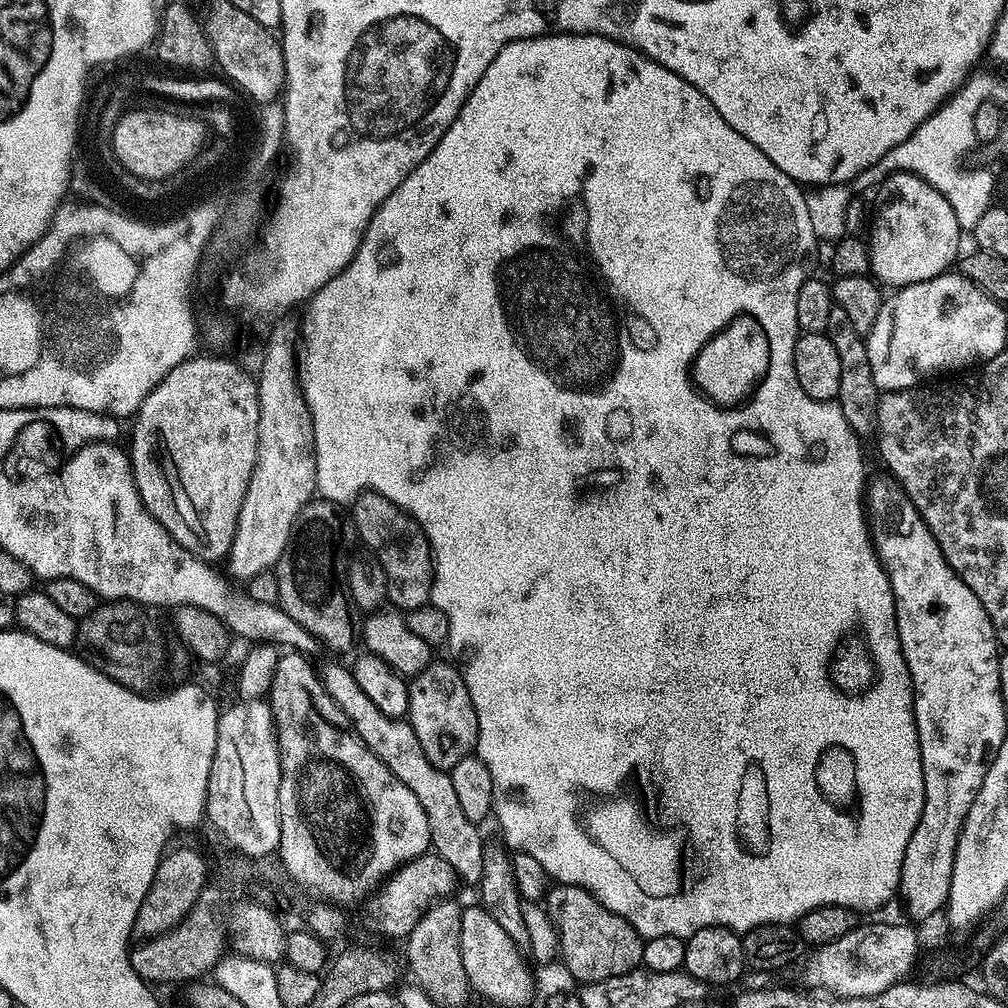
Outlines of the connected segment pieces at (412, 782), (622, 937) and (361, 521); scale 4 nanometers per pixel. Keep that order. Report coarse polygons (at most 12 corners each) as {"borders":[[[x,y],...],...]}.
{"borders":[[[345,668],[324,688],[414,793],[431,847],[472,886],[486,841],[407,719],[388,717]],[[556,884],[546,911],[580,984],[641,967],[645,939],[588,891]],[[377,492],[354,502],[356,532],[388,579],[387,603],[432,598],[432,546]]]}

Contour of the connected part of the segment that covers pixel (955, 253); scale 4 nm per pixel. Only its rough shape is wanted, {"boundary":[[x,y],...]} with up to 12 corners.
{"boundary":[[912,172],[885,175],[872,272],[896,290],[961,255],[950,202]]}

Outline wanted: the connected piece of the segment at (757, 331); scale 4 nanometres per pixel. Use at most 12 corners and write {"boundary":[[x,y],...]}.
{"boundary":[[738,316],[696,355],[690,376],[735,406],[767,377],[768,333]]}

